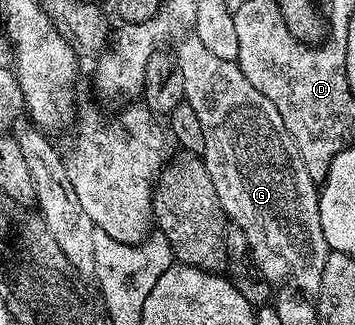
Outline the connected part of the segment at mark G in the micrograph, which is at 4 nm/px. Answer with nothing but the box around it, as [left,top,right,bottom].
[175,33,330,293]

